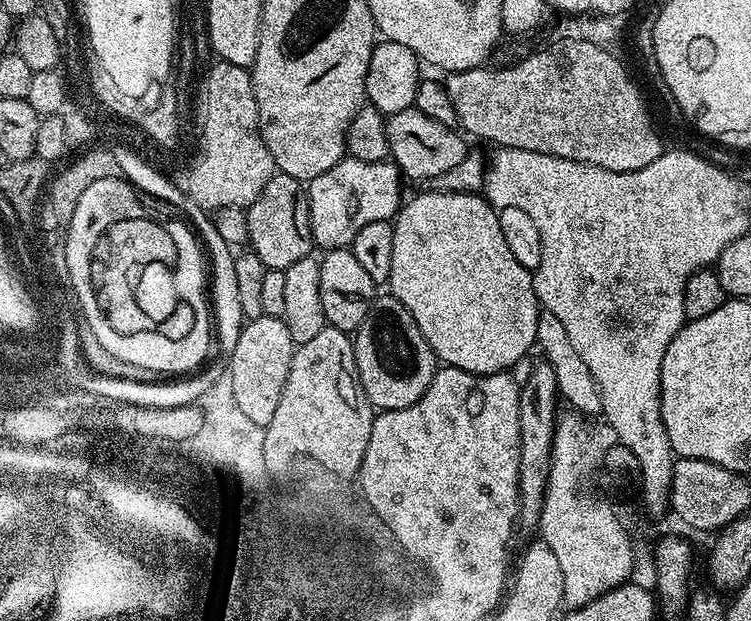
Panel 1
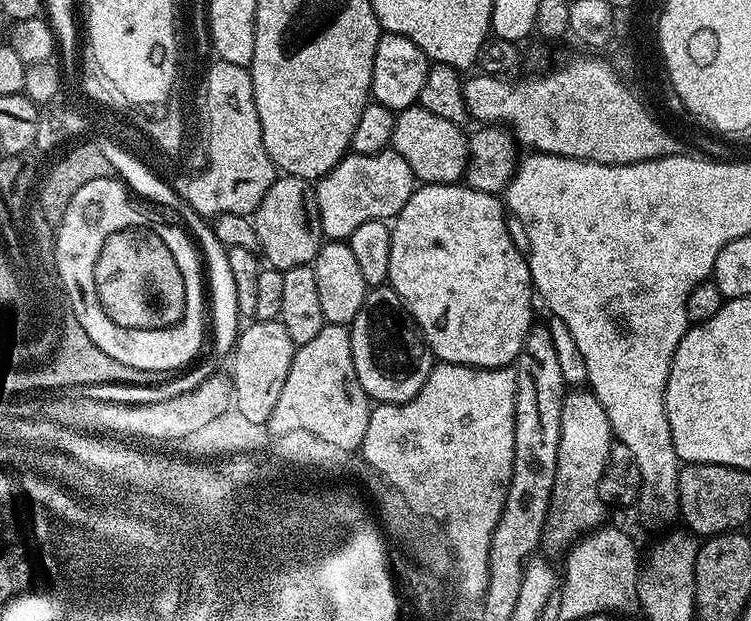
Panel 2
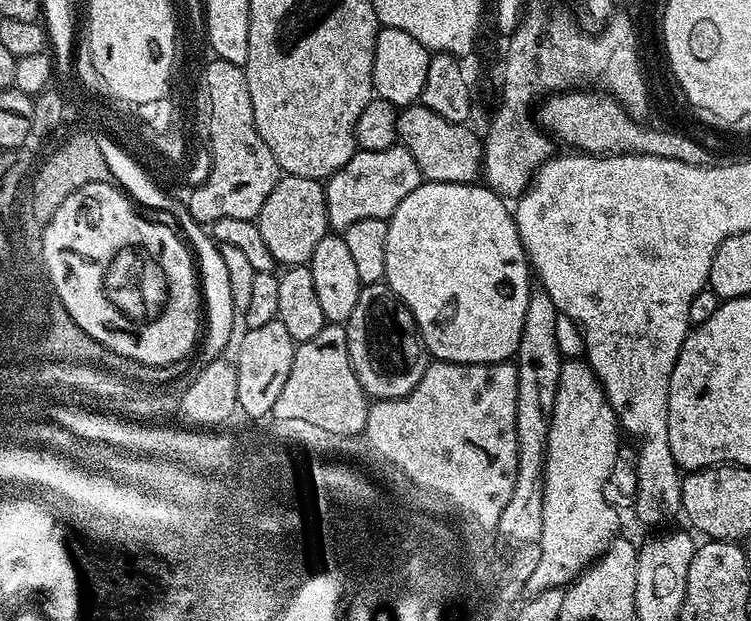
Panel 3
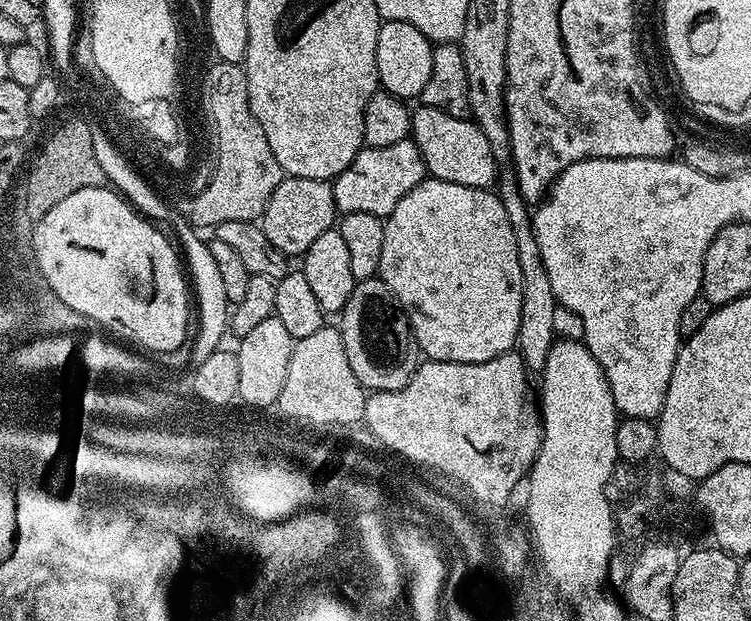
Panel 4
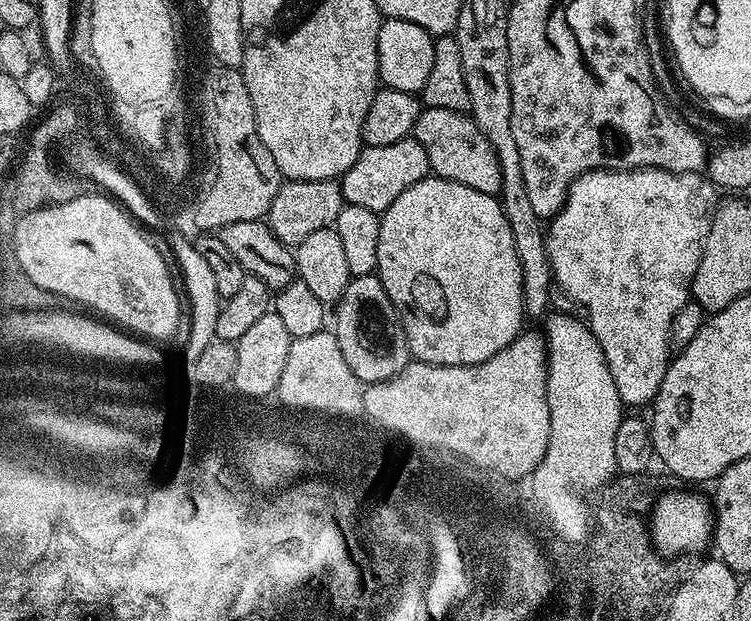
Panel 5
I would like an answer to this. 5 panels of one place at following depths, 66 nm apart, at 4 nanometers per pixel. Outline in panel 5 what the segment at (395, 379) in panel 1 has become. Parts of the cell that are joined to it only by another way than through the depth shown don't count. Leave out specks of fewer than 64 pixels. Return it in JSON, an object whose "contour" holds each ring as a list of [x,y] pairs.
{"contour":[[[353,276],[342,298],[335,304],[334,312],[334,335],[342,350],[342,358],[346,358],[346,366],[354,370],[361,384],[367,386],[386,382],[410,363],[404,324],[400,321],[400,313],[394,302],[390,302],[390,294],[386,294],[379,276]]]}

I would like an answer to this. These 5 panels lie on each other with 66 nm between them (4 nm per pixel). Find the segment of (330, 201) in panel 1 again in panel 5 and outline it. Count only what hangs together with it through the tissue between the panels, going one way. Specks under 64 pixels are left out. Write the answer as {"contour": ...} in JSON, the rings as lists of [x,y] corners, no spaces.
{"contour":[[[414,138],[394,142],[390,146],[361,147],[360,157],[339,177],[338,183],[345,204],[366,206],[366,210],[374,210],[377,214],[384,213],[410,186],[414,186],[429,175],[430,169],[426,150]]]}

